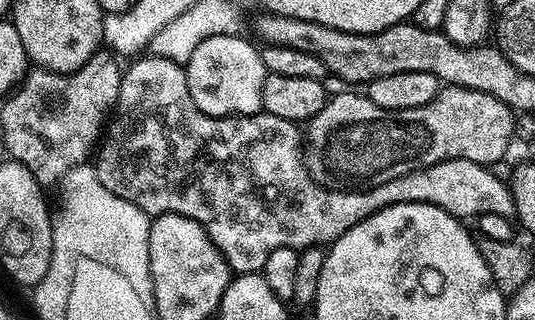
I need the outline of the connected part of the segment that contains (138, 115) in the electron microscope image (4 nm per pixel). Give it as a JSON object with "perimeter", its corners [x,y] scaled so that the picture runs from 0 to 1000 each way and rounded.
{"perimeter":[[[284,169],[265,172],[262,181],[250,184],[247,197],[250,200],[243,213],[236,209],[232,216],[215,347],[202,378],[200,409],[194,416],[193,434],[178,475],[178,491],[181,488],[178,522],[185,569],[193,569],[193,581],[200,581],[200,594],[207,594],[222,619],[260,644],[260,656],[267,656],[273,675],[280,681],[325,663],[378,700],[394,750],[402,756],[406,778],[421,797],[421,816],[428,822],[428,834],[437,853],[486,853],[493,841],[503,797],[523,775],[561,781],[566,775],[598,775],[622,763],[650,713],[679,694],[679,681],[686,681],[733,638],[804,638],[806,644],[821,644],[828,656],[836,656],[836,669],[856,681],[871,681],[869,675],[897,681],[903,669],[918,669],[920,663],[935,675],[964,678],[963,631],[950,572],[927,553],[916,522],[890,513],[879,500],[830,500],[796,525],[776,525],[746,556],[731,556],[699,588],[632,594],[628,584],[598,575],[594,563],[585,559],[578,538],[578,519],[572,509],[572,466],[566,459],[566,413],[564,403],[563,413],[555,403],[561,397],[550,378],[536,369],[514,369],[514,356],[493,344],[477,353],[475,363],[396,363],[394,356],[379,356],[372,344],[372,331],[364,331],[364,319],[357,306],[357,281],[350,269],[346,216],[340,203]]]}

